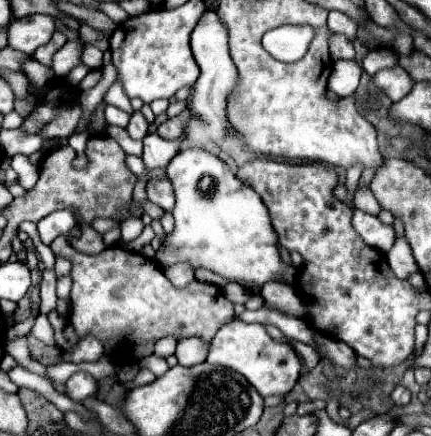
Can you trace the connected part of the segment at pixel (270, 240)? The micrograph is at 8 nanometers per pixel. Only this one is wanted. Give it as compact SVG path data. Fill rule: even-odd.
M203 148L183 150L169 162L167 176L173 182L177 202L173 208L175 228L165 236L163 248L153 256L161 268L185 262L193 270L211 270L247 290L263 288L267 282L295 284L299 270L283 262L265 202L253 188L245 188L215 154ZM203 176L213 178L213 192L199 190Z

